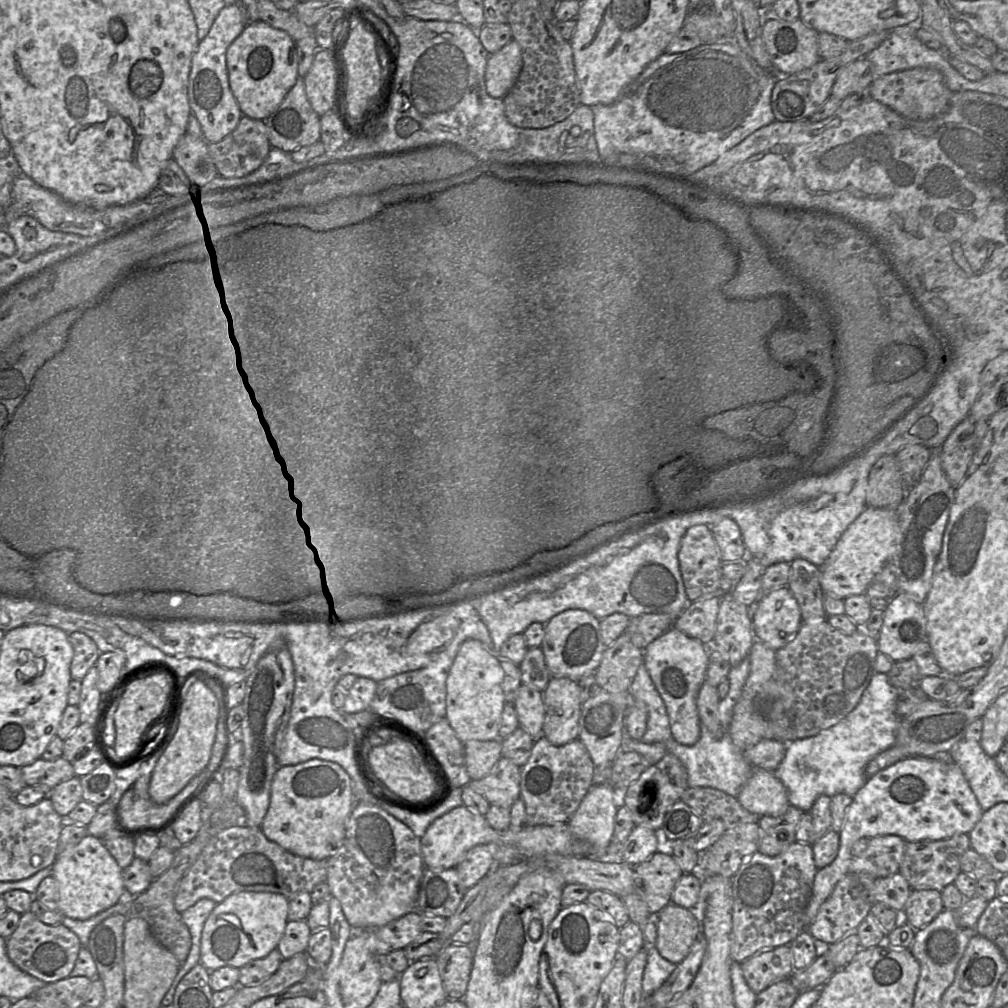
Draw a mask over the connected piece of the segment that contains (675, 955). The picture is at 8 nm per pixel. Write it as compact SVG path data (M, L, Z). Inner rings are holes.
M669 903L655 916L655 921L655 946L659 954L667 961L678 965L700 935L696 911Z

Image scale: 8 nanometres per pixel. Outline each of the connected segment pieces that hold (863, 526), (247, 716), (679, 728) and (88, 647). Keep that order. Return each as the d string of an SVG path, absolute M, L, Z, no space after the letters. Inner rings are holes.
M866 506L842 533L828 558L819 567L823 593L840 599L865 593L874 577L889 562L897 543L898 527L897 509Z
M286 647L268 650L246 679L246 694L242 702L244 721L240 741L244 746L243 764L236 793L236 801L244 809L244 824L261 827L270 804L271 785L279 768L278 756L282 739L290 719L295 689L294 665Z
M672 626L643 649L643 657L643 665L665 704L673 738L681 744L694 745L700 737L701 725L696 701L706 680L709 650Z
M84 633L68 634L73 648L73 658L70 667L71 679L82 681L89 669L96 664L100 655L96 644Z

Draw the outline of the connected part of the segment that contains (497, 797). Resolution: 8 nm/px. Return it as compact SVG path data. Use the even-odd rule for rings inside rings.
M501 757L495 768L480 780L471 780L468 785L481 794L490 805L511 808L520 798L520 766L506 757Z

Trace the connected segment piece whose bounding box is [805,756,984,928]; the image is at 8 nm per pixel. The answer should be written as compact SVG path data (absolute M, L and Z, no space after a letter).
M907 757L874 774L852 798L841 831L839 851L828 866L818 869L813 883L812 895L805 910L806 928L815 920L821 905L833 892L836 884L850 872L852 846L861 838L896 835L906 842L937 841L957 834L969 834L980 820L983 810L971 790L961 768L954 762L945 763L927 757Z

